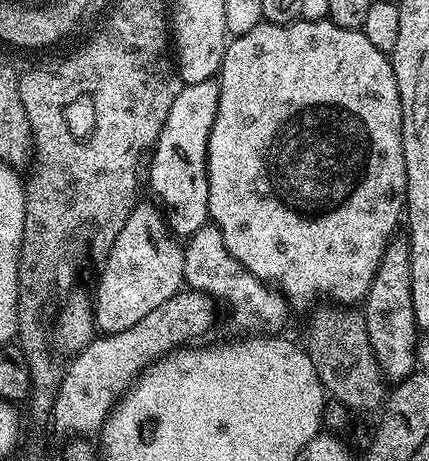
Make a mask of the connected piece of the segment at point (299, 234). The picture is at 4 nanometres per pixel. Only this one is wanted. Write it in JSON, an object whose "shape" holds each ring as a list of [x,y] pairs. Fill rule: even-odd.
{"shape":[[[294,20],[291,24],[256,24],[247,34],[234,36],[228,41],[219,73],[221,93],[217,117],[211,126],[207,150],[209,175],[209,220],[220,228],[227,250],[250,274],[272,286],[285,297],[294,309],[314,307],[316,296],[326,296],[326,301],[337,306],[357,306],[368,296],[377,268],[385,256],[385,249],[394,239],[397,223],[402,223],[407,208],[405,198],[405,154],[403,152],[403,110],[401,94],[393,61],[380,52],[365,36],[364,31],[344,28],[332,20]]]}

